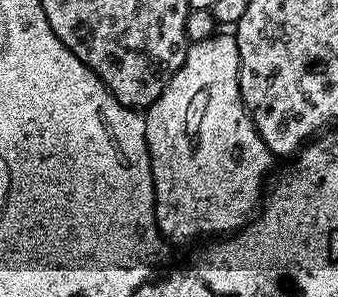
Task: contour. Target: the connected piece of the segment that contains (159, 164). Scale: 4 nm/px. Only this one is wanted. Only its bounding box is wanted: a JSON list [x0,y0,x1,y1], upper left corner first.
[144,35,272,242]

